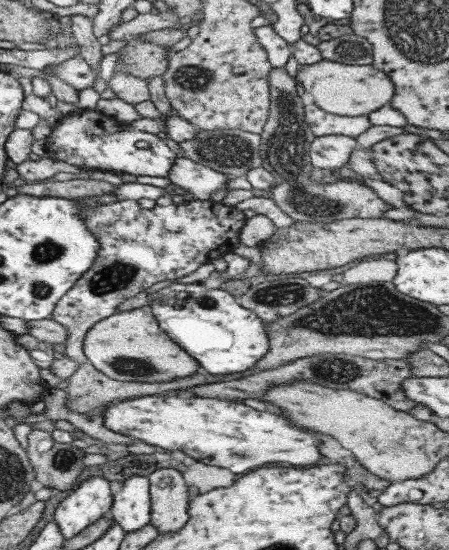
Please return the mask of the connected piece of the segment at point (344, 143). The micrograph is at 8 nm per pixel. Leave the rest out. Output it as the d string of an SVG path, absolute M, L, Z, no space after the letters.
M325 135L313 137L308 155L311 166L320 168L323 173L333 172L335 168L347 165L349 153L361 149L358 142L351 137Z

